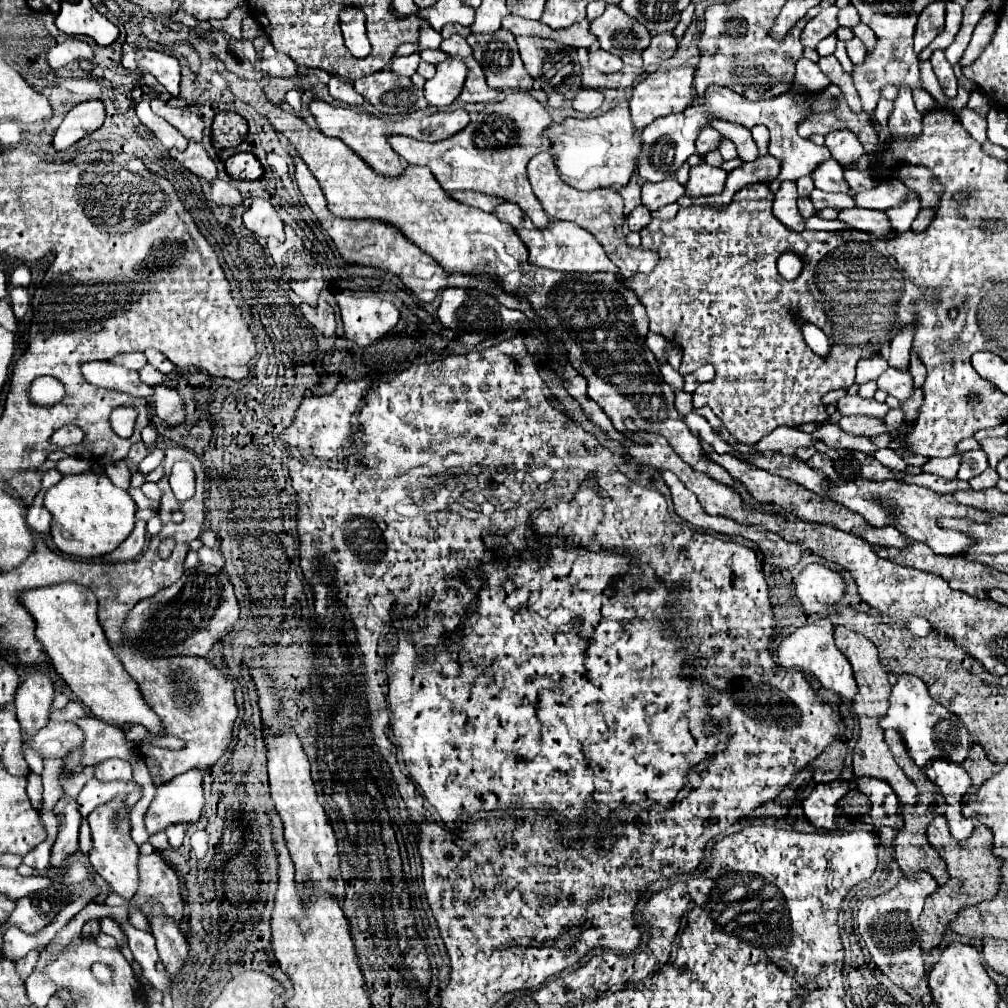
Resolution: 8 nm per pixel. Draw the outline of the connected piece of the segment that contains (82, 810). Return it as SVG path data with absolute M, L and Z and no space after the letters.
M91 778L85 788L79 792L77 796L77 806L79 806L79 814L83 818L89 816L89 812L93 808L97 808L103 802L109 802L113 796L117 794L131 794L135 790L141 790L141 786L137 786L135 782L97 782L95 778Z

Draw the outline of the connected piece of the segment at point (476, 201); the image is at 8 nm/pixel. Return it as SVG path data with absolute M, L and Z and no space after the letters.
M451 192L449 196L455 198L455 200L461 202L461 204L479 208L479 210L483 210L483 212L493 212L495 206L501 202L499 198L487 196L487 194L481 194L481 192Z

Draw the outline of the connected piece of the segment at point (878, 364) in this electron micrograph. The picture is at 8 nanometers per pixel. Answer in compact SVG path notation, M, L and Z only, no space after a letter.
M873 354L871 358L863 358L857 362L857 384L865 384L869 380L877 380L885 370L889 368L885 356L881 354Z

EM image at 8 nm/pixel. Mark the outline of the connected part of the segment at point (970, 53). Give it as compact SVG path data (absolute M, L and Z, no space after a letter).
M993 12L985 14L985 18L975 26L973 38L971 38L971 42L969 42L969 46L967 46L961 62L959 62L963 68L971 66L977 60L977 56L981 54L981 50L991 42L995 28L997 28L997 16Z

